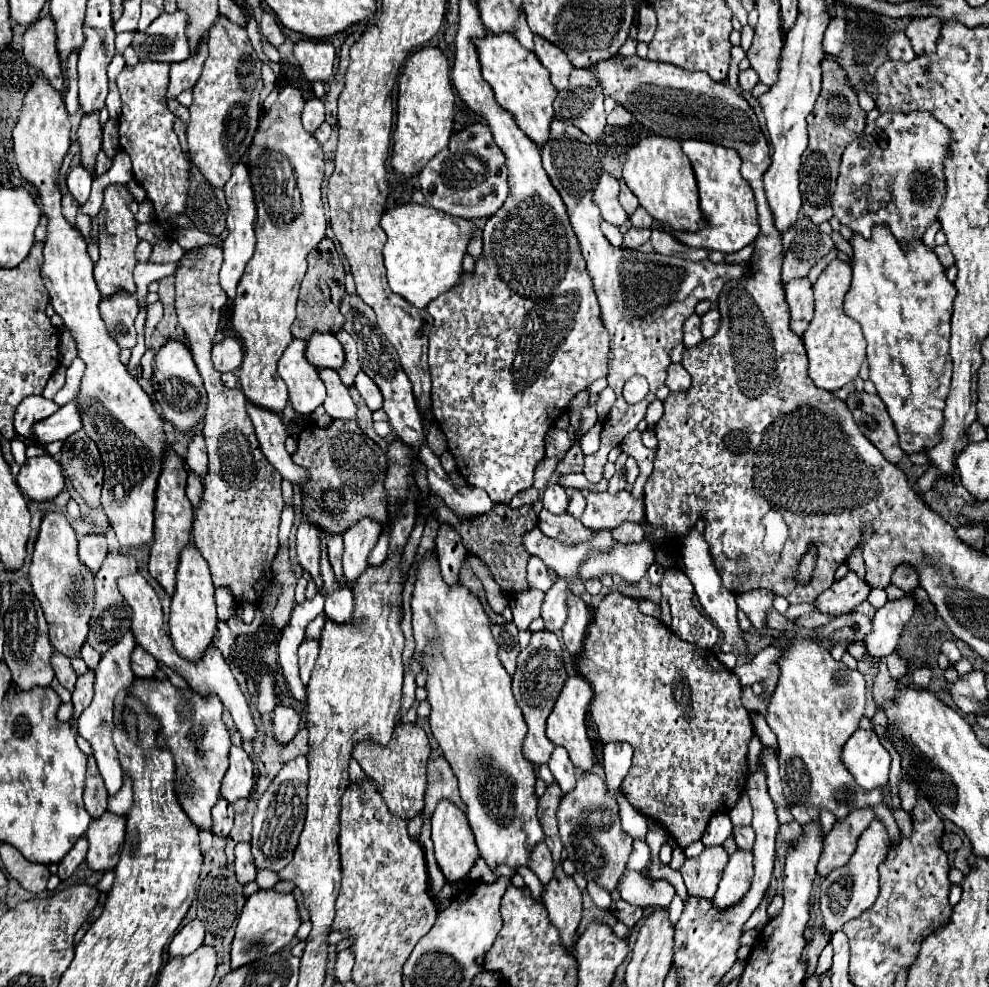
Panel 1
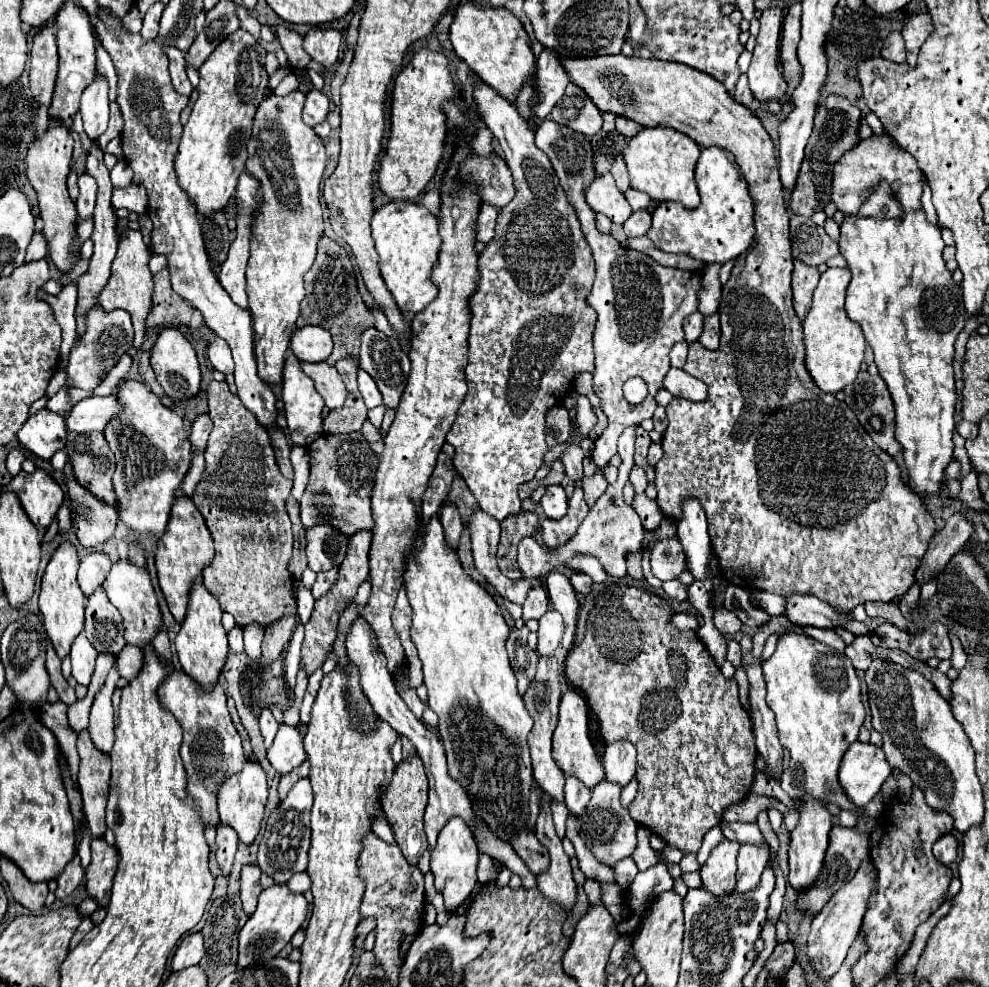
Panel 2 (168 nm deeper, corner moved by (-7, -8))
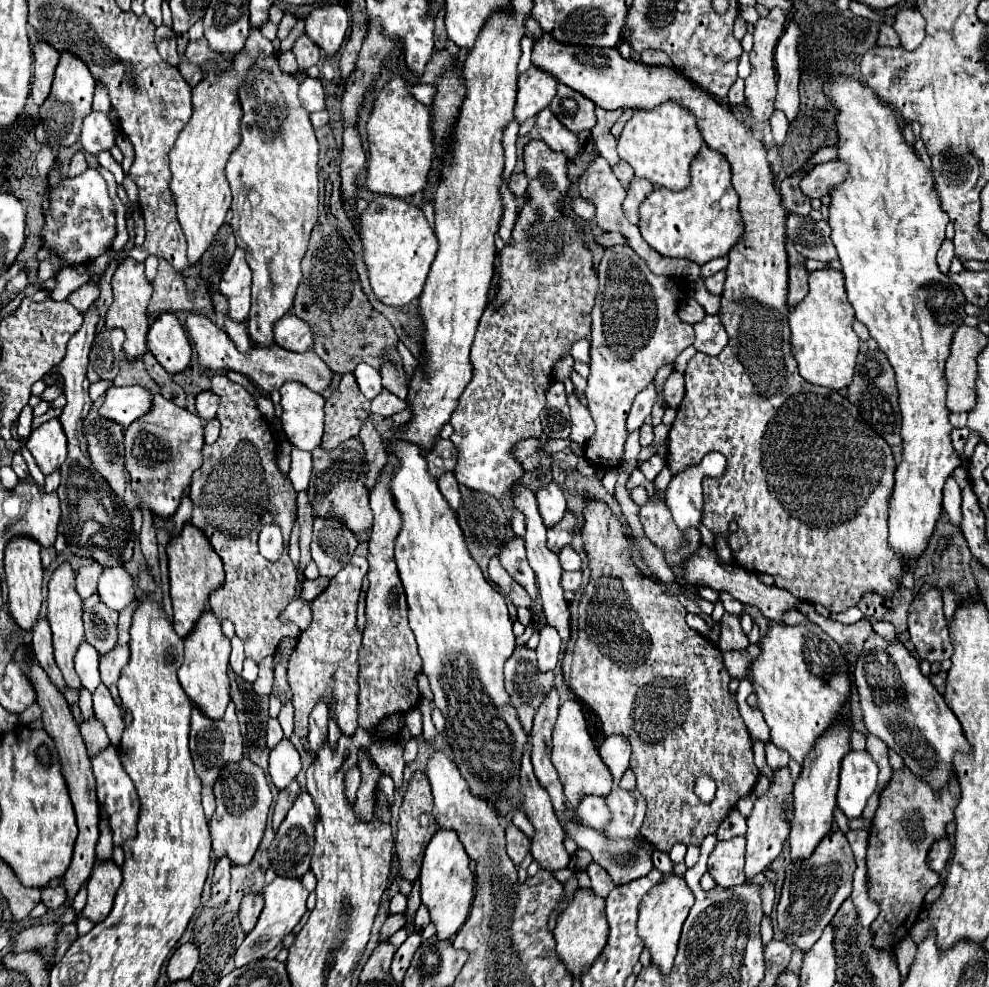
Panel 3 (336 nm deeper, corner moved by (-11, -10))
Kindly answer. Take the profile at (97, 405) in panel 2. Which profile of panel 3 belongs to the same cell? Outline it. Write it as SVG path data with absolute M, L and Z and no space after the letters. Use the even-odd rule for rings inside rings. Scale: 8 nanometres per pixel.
M140 385L110 387L104 405L100 407L100 415L128 427L138 417L148 413L148 409L152 409L152 393L148 389Z

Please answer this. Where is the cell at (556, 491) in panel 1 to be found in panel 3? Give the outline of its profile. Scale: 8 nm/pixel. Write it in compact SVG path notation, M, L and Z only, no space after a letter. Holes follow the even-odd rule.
M550 483L544 489L540 489L536 493L536 499L538 499L538 511L540 511L542 521L544 521L546 527L556 525L564 517L566 499L564 499L562 489L556 483Z

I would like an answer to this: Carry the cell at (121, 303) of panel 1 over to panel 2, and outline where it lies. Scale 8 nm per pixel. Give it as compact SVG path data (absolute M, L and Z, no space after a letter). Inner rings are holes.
M96 305L92 311L88 311L84 315L84 323L86 323L86 331L84 335L80 335L80 339L72 345L70 355L68 355L68 383L72 387L80 387L84 391L92 391L98 381L100 381L100 373L104 369L112 369L116 365L116 361L126 355L128 349L132 349L132 341L134 341L134 327L130 321L130 315L122 309L110 311L106 313L100 305Z

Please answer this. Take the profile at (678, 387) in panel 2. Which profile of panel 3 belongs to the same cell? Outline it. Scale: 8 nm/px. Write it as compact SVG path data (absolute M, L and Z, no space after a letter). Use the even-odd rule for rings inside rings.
M672 373L664 387L662 387L662 395L664 395L664 401L668 407L676 409L680 405L680 401L684 399L684 375L682 373Z

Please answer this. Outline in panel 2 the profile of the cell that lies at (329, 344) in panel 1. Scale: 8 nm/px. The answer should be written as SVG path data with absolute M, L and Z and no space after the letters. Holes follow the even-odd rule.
M322 327L296 329L290 341L292 353L304 363L322 363L332 355L332 337Z

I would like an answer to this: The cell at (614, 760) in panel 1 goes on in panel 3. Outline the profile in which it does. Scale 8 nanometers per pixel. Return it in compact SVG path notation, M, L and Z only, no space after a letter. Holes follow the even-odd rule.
M610 735L602 741L600 749L598 749L602 761L608 765L614 781L618 783L620 777L624 775L624 771L628 769L628 761L630 761L630 743L626 741L626 737L622 735Z

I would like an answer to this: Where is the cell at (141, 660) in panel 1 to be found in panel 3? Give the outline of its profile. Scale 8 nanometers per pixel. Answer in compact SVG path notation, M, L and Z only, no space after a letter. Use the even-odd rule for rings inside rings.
M116 645L112 651L108 651L106 655L100 657L100 675L102 675L102 683L104 685L114 685L120 677L122 665L126 665L126 661L130 659L130 649L128 645Z

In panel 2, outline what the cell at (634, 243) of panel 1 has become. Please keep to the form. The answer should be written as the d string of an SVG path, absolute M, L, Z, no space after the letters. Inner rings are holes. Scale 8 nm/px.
M638 211L632 213L630 219L624 223L624 233L628 237L642 237L650 231L650 225L652 225L652 215L648 211Z

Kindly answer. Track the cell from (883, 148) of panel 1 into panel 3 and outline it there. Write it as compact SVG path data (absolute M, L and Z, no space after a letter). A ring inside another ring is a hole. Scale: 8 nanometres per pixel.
M828 161L828 163L818 163L814 165L800 181L800 189L806 197L814 199L814 197L826 197L828 191L838 185L838 181L842 181L842 177L846 177L844 173L844 165L842 161Z

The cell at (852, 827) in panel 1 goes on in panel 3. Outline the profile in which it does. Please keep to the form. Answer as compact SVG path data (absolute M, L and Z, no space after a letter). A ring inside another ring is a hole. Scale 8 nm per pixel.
M842 831L828 833L808 859L790 861L786 865L782 895L776 905L776 927L802 953L810 951L810 945L820 939L824 927L830 923L842 901L850 897L854 869L854 855Z

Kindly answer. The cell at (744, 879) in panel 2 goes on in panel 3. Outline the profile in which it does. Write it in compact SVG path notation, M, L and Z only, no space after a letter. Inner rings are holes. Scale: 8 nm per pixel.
M788 767L774 769L774 777L770 779L768 791L754 801L754 809L748 815L748 831L746 831L746 877L754 877L762 873L782 851L784 841L790 835L790 819L794 817L794 799L792 799L792 775Z

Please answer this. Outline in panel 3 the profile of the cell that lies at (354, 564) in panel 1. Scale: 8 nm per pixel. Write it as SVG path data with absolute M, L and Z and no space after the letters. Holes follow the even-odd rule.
M360 543L350 565L346 565L330 585L310 603L312 623L298 637L294 653L288 661L288 685L294 703L294 733L304 739L308 735L308 715L318 701L336 705L334 721L342 735L352 737L358 729L358 649L362 633L356 627L356 603L362 579L368 573L368 543Z

